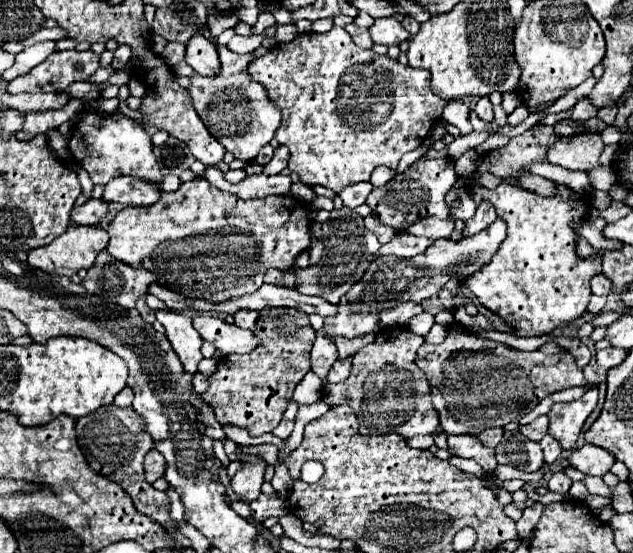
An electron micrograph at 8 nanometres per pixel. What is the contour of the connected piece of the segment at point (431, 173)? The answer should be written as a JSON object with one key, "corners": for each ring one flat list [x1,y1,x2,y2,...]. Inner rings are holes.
{"corners":[[421,157,409,169,395,175,385,187,373,189,371,195,367,197,367,205,373,209,373,215,379,217,381,223,385,223,397,231,417,219,429,217,429,215,447,219,449,207,445,205,445,195,455,181,457,181,457,175,453,171,453,159,449,159,449,157,447,159]]}

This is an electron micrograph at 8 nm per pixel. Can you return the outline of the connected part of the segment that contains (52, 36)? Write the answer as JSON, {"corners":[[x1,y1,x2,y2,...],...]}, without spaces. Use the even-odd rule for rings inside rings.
{"corners":[[43,28,41,31,37,31,33,35,29,36,27,39,22,41,24,46,31,46,38,42,48,41,48,40,55,40,58,41,59,39,63,39,67,37,67,32,60,28]]}

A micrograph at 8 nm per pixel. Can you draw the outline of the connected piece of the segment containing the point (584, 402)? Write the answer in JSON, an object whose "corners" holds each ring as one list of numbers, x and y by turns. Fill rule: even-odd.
{"corners":[[597,385,589,387,585,395,573,403,555,403,549,417,549,435,555,437,563,449,573,449,585,419,597,405]]}

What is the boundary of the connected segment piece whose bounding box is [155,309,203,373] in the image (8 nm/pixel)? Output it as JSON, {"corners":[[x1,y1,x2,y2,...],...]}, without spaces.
{"corners":[[155,311,157,321,165,327,165,335,171,341,175,353,179,355,183,367,187,373,195,373,199,361,203,359,201,355,201,335,195,331,191,325,189,315,181,315,177,311]]}

